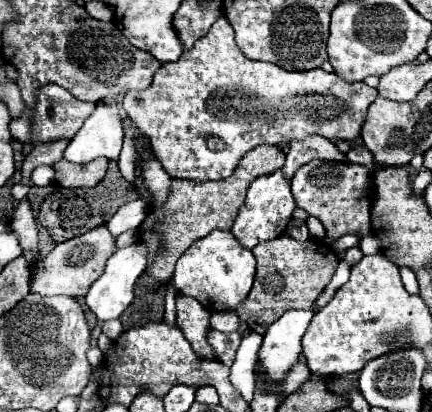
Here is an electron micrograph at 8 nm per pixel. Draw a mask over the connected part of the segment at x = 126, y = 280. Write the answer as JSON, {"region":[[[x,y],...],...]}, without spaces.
{"region":[[[137,241],[129,247],[123,247],[123,249],[117,249],[111,259],[107,261],[107,267],[105,267],[105,273],[103,277],[99,277],[89,293],[85,295],[85,301],[87,301],[87,307],[97,315],[99,321],[109,321],[109,319],[117,319],[125,309],[127,305],[133,301],[133,287],[135,287],[135,281],[139,279],[139,275],[145,271],[145,265],[147,265],[147,245],[143,245],[143,241]]]}

